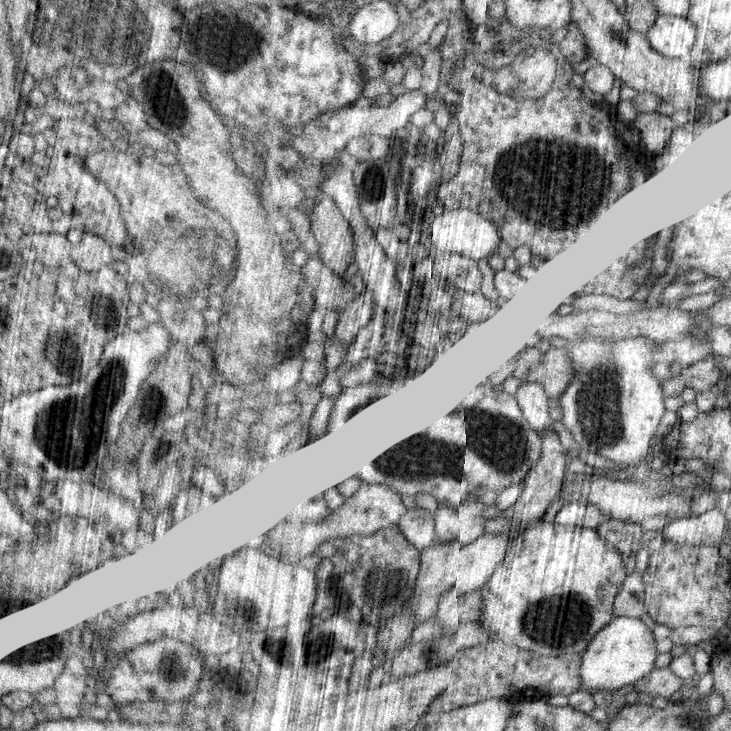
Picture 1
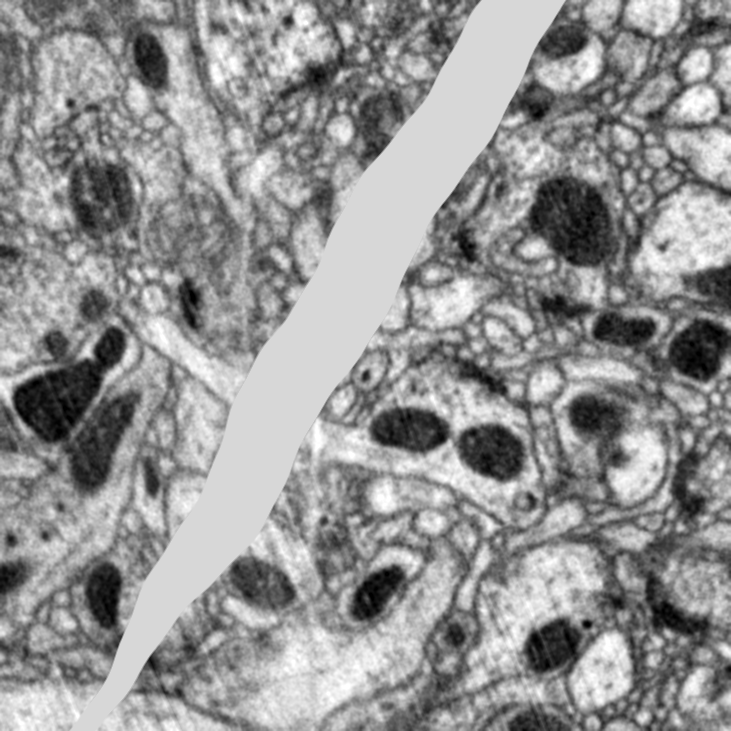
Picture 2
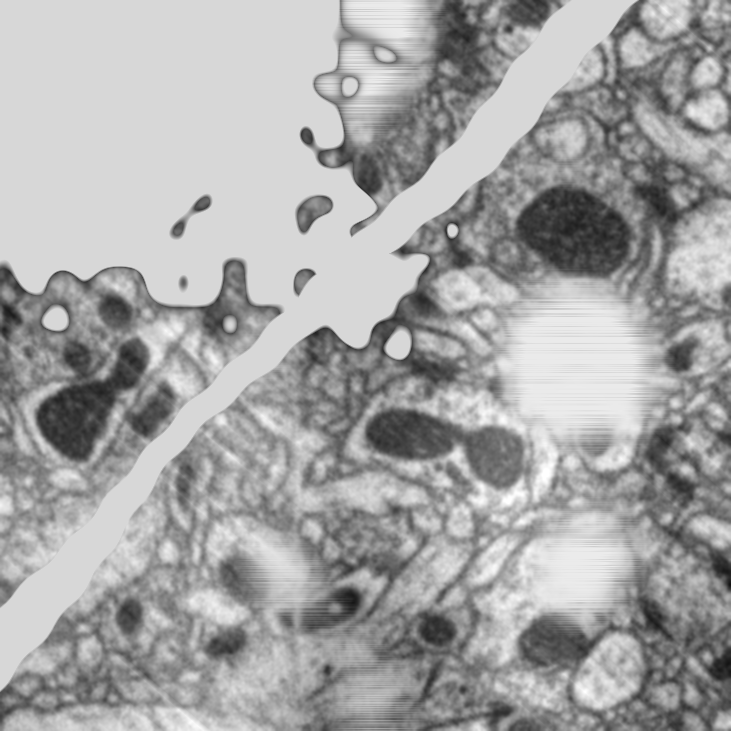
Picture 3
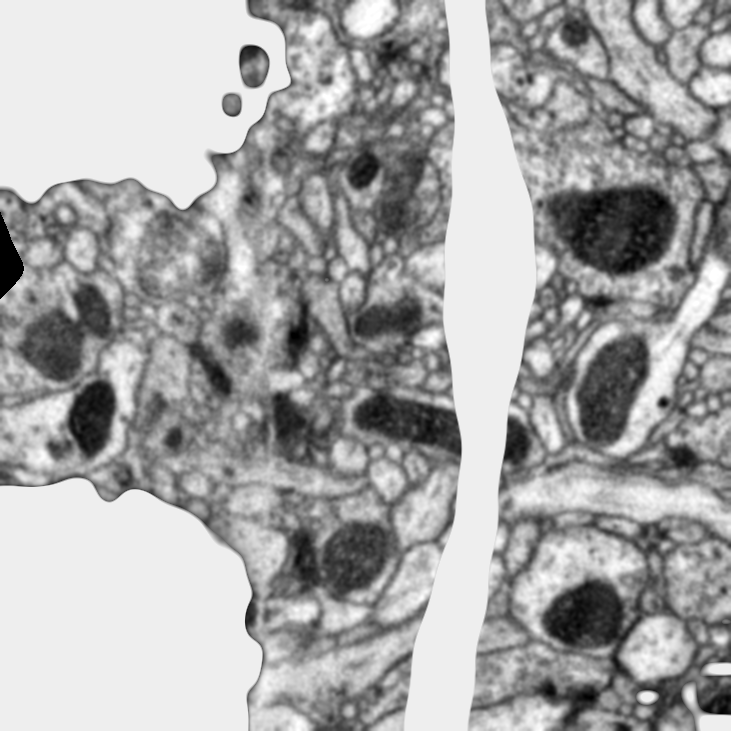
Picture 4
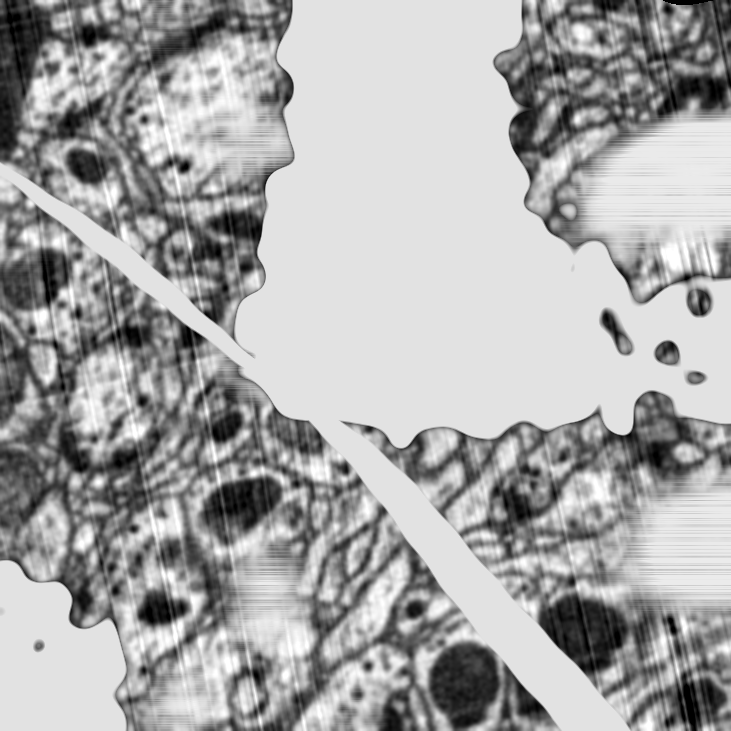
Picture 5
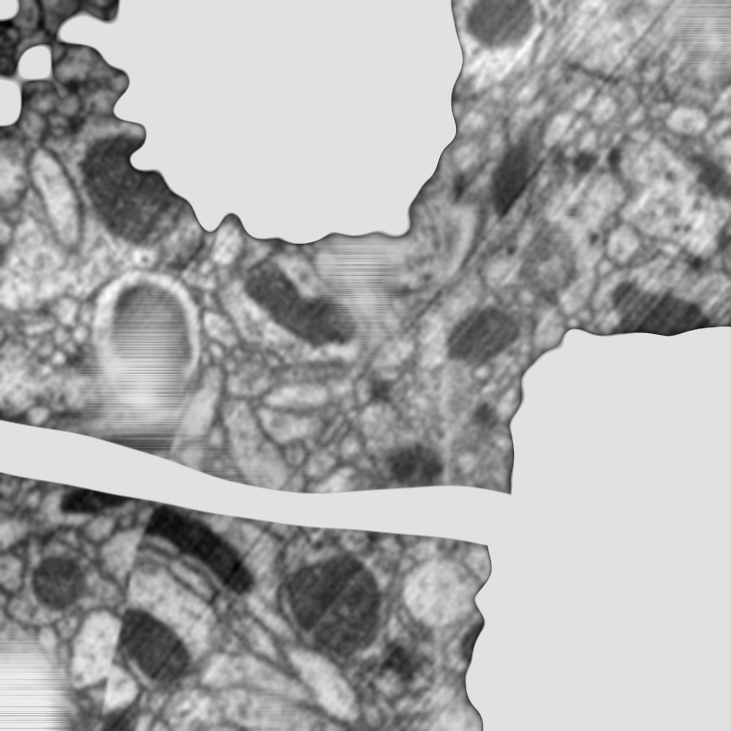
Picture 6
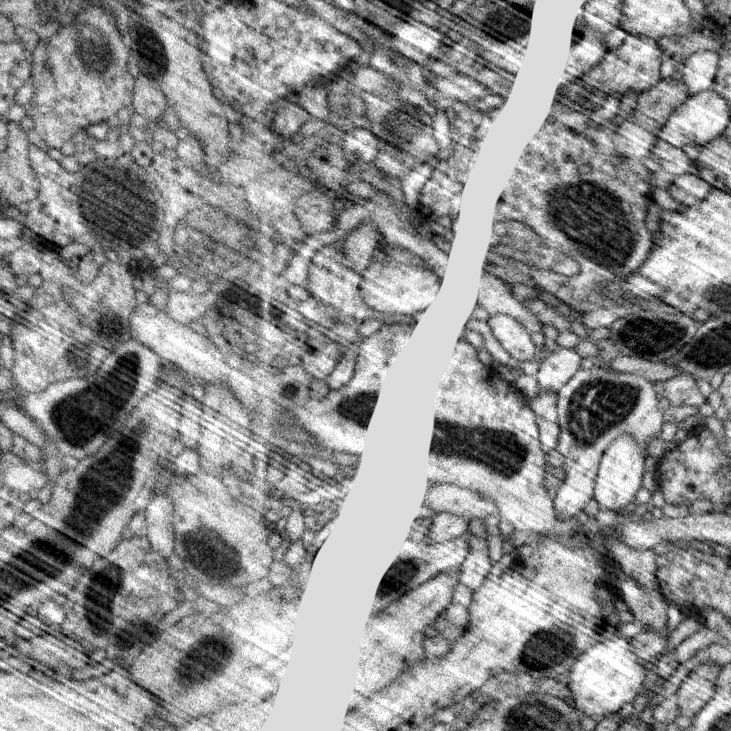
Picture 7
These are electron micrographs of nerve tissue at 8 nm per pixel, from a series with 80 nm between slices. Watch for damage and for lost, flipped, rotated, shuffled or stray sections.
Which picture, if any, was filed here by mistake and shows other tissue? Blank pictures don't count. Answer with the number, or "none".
5

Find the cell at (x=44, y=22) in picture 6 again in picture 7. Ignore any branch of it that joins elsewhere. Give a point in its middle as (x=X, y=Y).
(x=654, y=109)

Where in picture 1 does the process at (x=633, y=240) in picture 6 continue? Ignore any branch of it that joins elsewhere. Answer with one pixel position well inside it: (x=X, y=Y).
(x=91, y=254)

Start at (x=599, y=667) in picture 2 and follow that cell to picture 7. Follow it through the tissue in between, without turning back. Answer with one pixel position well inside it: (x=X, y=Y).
(x=611, y=673)

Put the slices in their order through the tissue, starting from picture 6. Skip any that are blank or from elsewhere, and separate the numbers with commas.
6, 4, 1, 3, 2, 7

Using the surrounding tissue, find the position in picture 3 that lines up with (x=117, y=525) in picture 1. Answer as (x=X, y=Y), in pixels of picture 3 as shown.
(x=143, y=535)

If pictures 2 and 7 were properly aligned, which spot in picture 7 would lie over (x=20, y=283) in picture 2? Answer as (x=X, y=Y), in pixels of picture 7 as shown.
(x=30, y=296)

